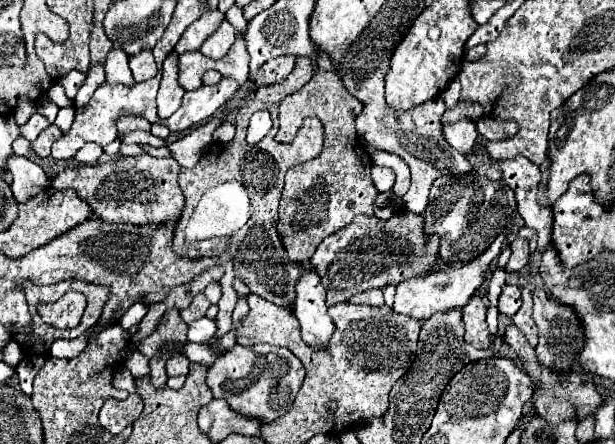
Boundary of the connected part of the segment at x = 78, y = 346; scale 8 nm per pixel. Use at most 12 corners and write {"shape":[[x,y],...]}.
{"shape":[[85,334],[77,340],[59,339],[50,355],[72,359],[85,350]]}

